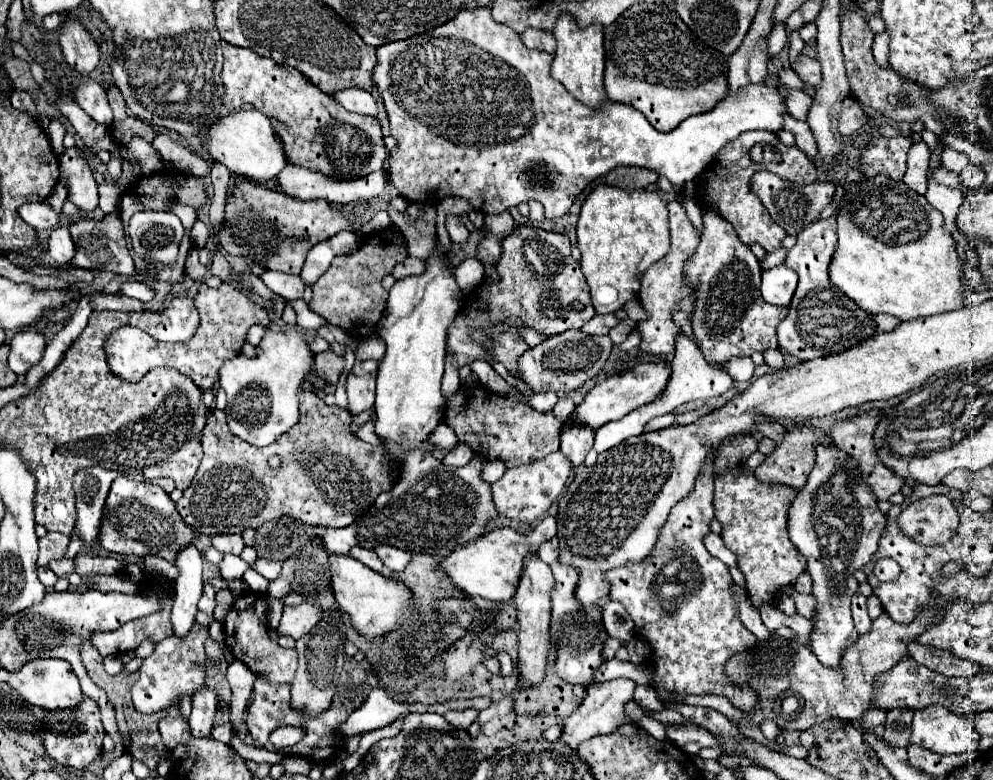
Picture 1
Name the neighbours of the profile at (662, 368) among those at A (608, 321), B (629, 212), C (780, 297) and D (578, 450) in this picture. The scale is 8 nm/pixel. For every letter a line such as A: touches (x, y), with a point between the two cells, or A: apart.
A: apart
B: apart
C: apart
D: touches (582, 426)

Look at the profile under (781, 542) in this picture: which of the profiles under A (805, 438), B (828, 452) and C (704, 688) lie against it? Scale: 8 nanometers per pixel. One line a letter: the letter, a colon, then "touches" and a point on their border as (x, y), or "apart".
A: touches (773, 484)
B: touches (789, 535)
C: touches (712, 498)

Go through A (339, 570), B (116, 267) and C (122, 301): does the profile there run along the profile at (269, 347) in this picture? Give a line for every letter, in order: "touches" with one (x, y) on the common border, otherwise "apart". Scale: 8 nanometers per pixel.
A: apart
B: apart
C: apart

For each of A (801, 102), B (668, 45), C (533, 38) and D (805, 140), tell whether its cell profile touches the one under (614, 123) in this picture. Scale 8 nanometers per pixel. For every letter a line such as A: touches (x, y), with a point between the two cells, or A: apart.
A: touches (785, 101)
B: touches (677, 125)
C: touches (533, 48)
D: touches (783, 120)

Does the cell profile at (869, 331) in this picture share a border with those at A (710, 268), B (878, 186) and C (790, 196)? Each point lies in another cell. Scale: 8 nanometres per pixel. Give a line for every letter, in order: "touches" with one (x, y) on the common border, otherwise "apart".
A: touches (777, 327)
B: touches (829, 273)
C: touches (807, 226)

